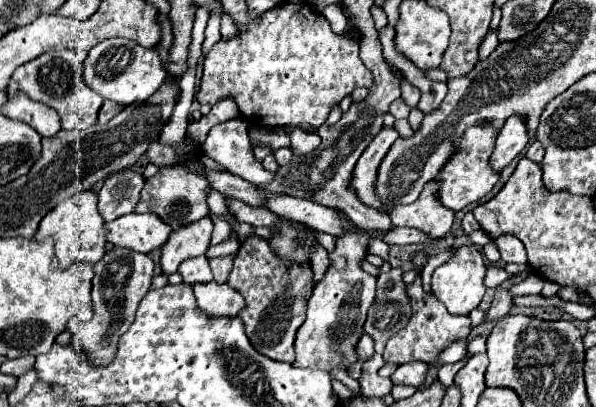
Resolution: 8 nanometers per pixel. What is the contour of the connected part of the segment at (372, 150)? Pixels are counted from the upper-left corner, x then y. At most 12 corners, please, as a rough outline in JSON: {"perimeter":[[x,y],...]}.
{"perimeter":[[382,128],[362,152],[352,170],[350,186],[364,202],[378,212],[374,184],[378,166],[398,132]]}

